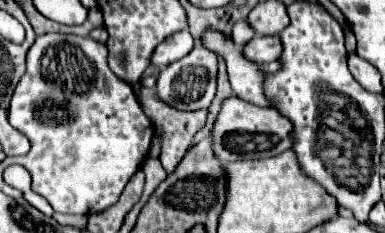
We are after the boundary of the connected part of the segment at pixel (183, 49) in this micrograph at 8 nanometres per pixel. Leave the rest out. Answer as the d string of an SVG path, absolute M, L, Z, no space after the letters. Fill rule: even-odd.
M189 30L171 34L169 38L165 38L165 40L157 46L157 50L153 52L151 64L157 64L159 68L165 68L165 66L181 60L183 56L187 56L193 48L195 48L195 40L193 40L193 36L189 34Z

